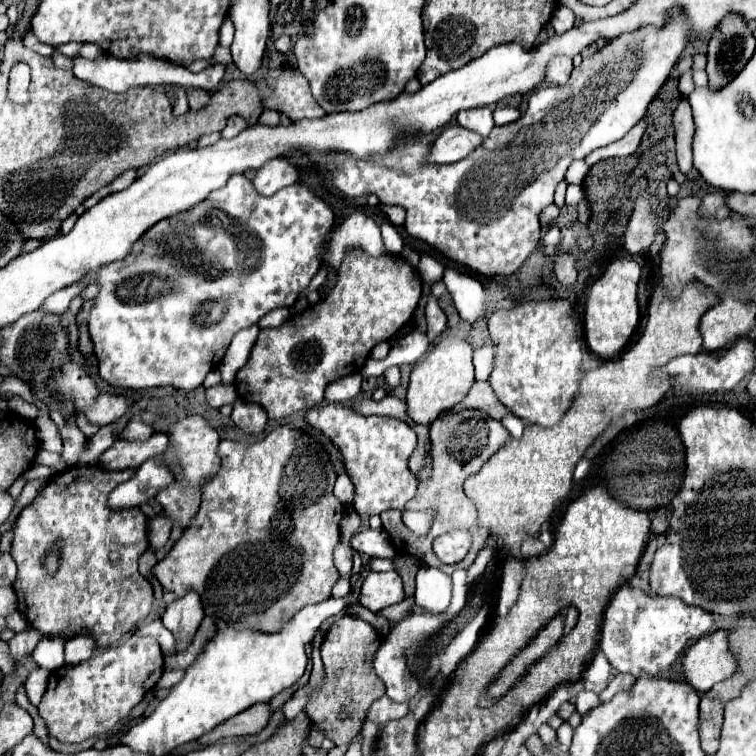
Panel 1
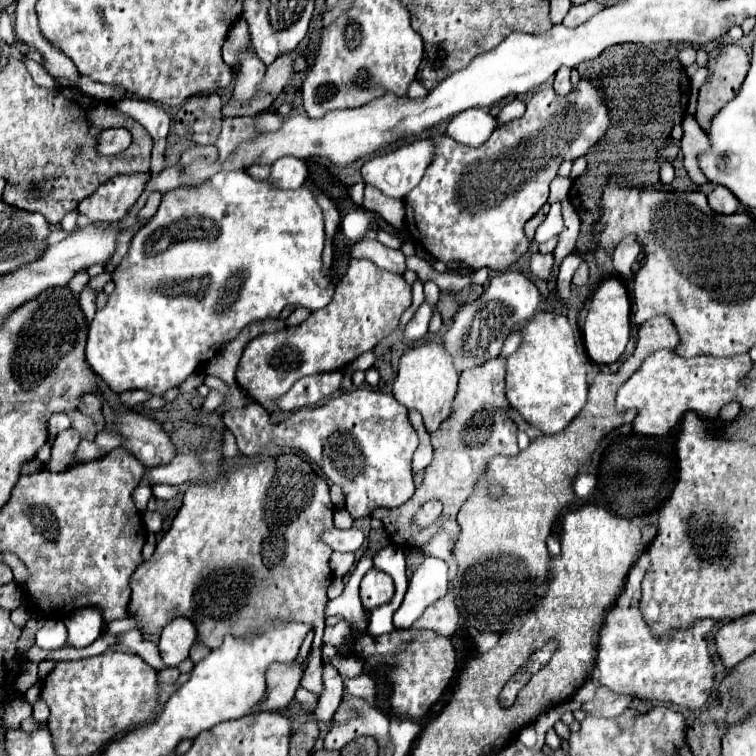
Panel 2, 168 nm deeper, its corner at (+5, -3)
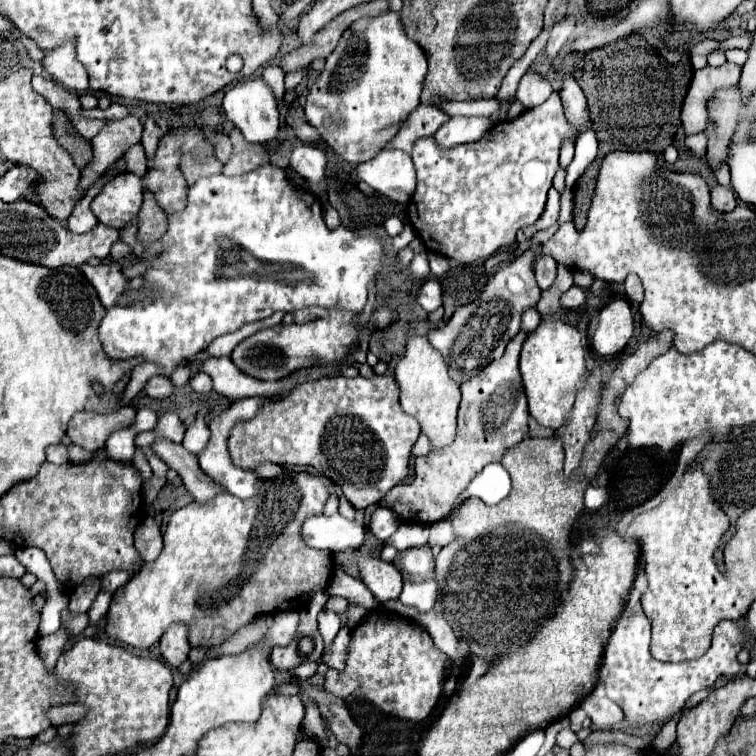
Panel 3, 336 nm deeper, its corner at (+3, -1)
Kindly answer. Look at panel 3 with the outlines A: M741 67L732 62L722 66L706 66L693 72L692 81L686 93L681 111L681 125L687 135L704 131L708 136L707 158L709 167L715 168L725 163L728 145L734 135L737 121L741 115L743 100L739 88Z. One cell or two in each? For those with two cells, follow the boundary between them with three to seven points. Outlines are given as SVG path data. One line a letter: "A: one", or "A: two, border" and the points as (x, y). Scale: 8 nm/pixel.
A: two, border (738, 85), (718, 88), (710, 96), (706, 103), (709, 121), (704, 130)

